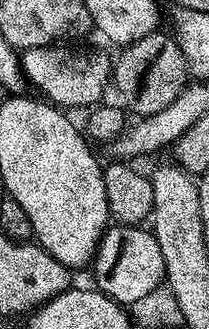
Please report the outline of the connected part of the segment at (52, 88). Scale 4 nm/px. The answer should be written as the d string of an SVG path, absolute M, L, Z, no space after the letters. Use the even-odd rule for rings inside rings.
M48 44L38 48L26 48L20 53L21 71L24 79L38 88L48 103L62 110L82 108L88 110L104 101L105 87L110 87L114 61L105 52L84 52L77 46Z

